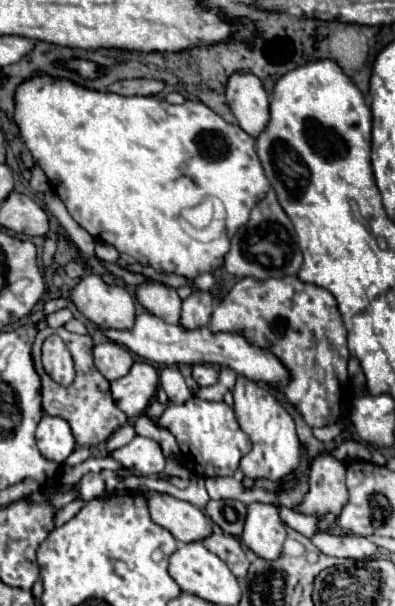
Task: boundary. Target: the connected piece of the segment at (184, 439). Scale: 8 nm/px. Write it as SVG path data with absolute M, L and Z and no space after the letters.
M190 397L184 405L168 405L156 425L168 429L176 437L180 453L194 463L194 471L202 477L234 475L242 457L250 451L248 443L252 445L250 437L236 421L234 409L224 401L204 401L200 397Z

